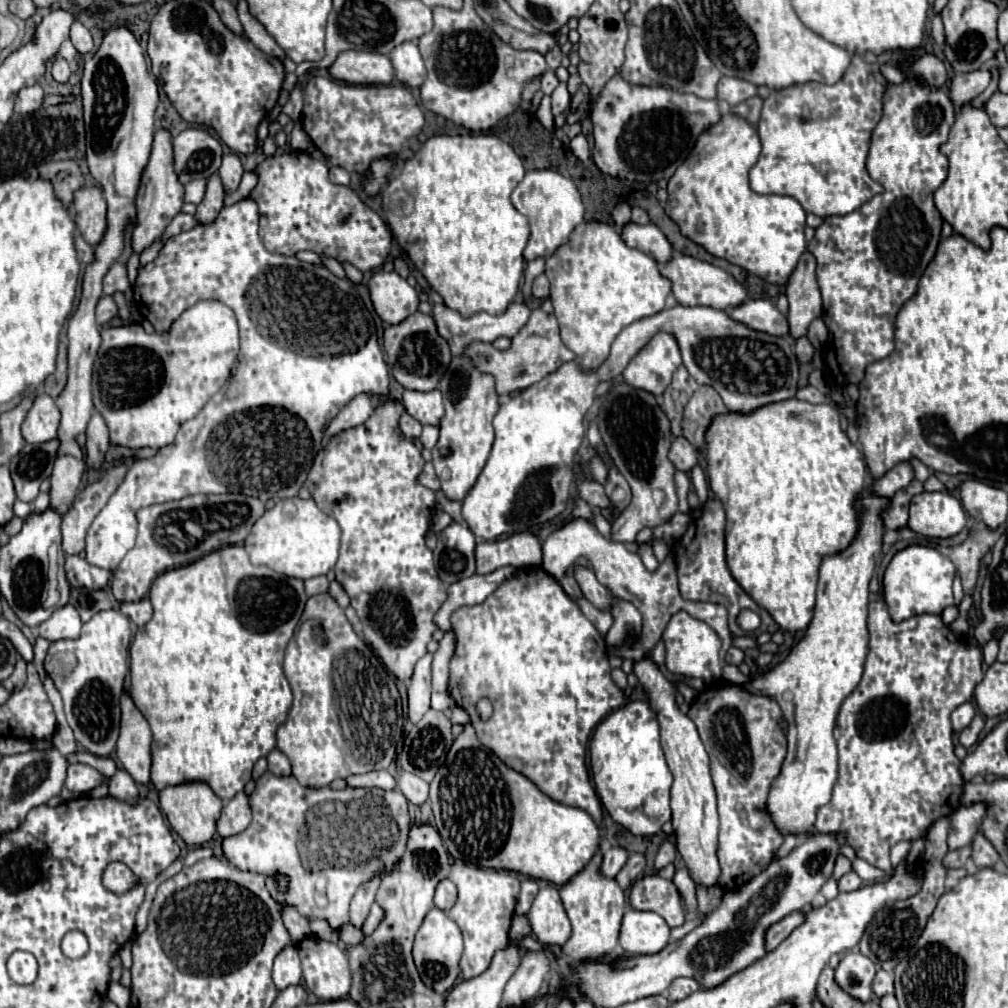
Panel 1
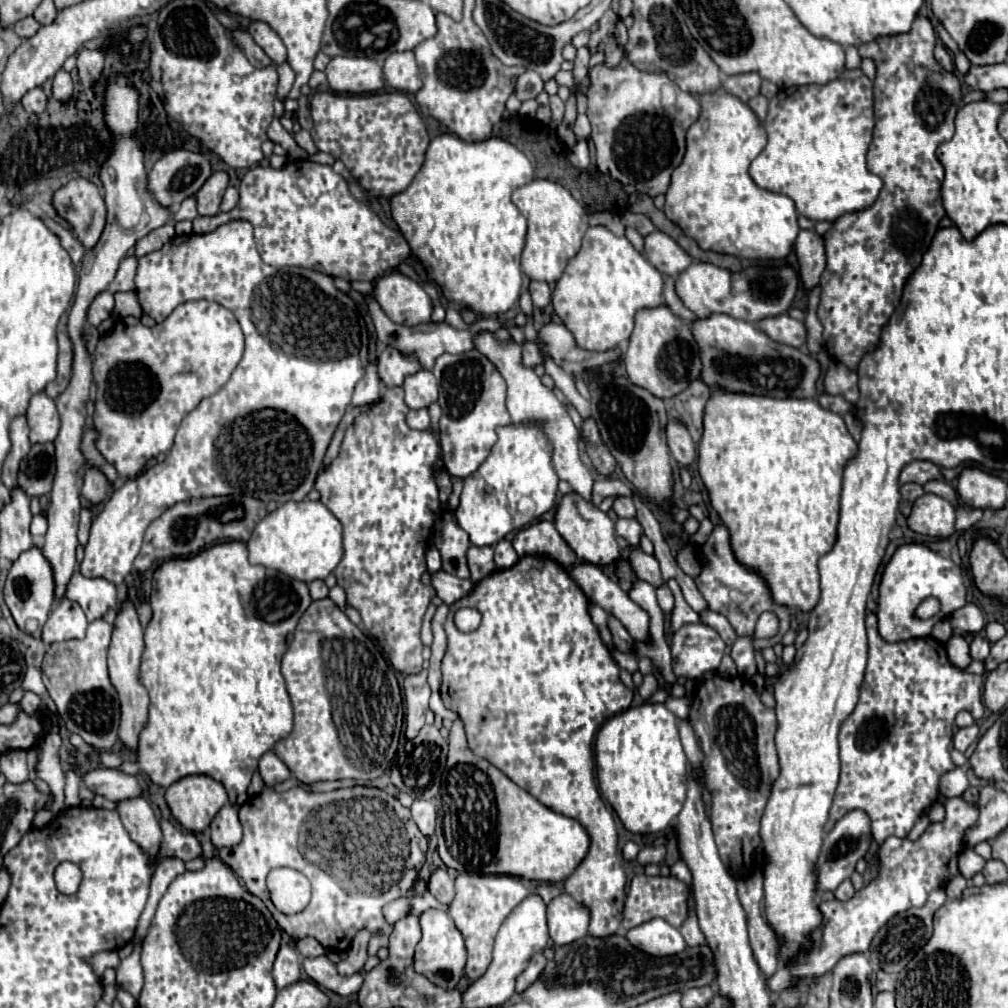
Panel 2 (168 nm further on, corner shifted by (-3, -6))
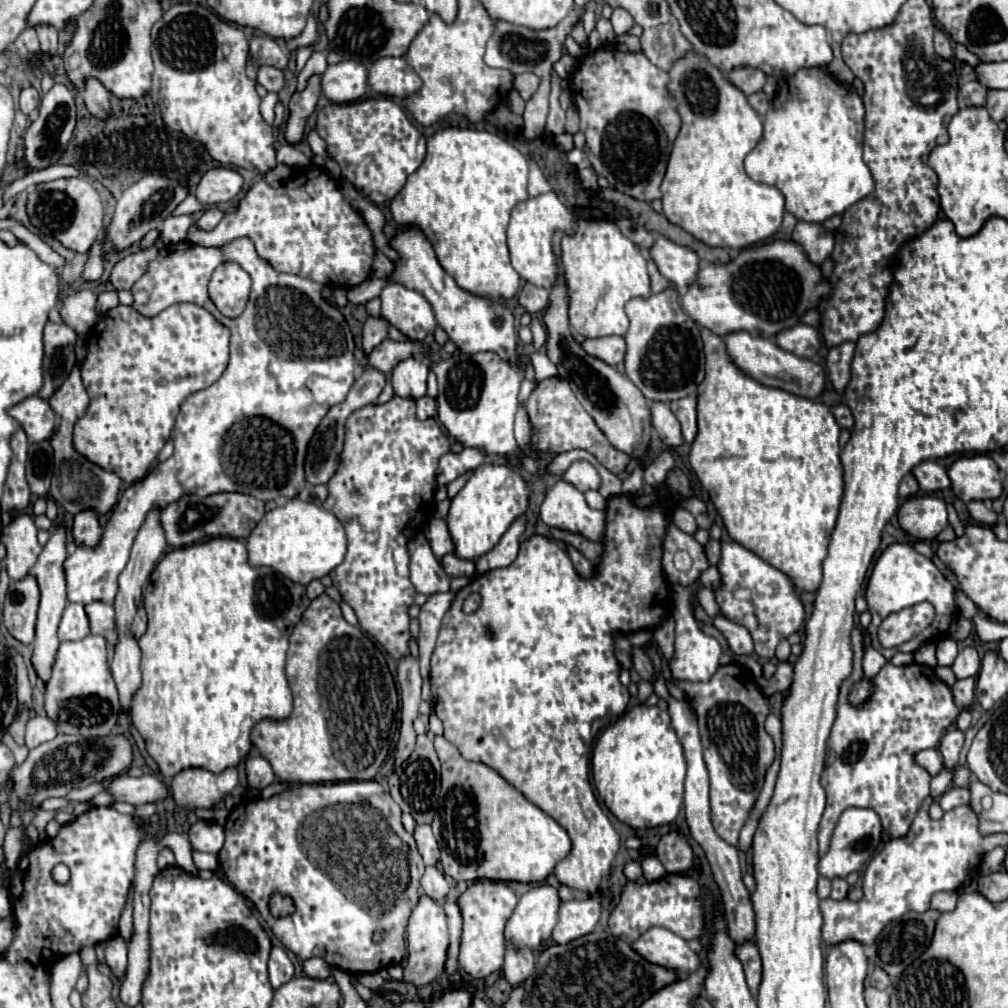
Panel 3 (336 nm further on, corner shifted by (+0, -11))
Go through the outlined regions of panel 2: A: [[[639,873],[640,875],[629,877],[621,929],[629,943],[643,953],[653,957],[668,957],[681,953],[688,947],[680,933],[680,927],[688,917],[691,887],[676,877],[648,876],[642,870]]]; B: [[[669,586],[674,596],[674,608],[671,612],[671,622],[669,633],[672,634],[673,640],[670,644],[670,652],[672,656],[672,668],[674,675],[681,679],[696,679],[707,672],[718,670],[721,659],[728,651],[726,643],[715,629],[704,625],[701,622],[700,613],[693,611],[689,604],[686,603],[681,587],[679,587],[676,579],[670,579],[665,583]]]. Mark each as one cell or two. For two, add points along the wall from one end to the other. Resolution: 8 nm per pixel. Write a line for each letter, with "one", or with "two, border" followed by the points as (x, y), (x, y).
A: two, border (679, 928), (672, 926), (664, 918), (655, 917), (624, 931)
B: two, border (700, 622), (687, 622), (673, 635)

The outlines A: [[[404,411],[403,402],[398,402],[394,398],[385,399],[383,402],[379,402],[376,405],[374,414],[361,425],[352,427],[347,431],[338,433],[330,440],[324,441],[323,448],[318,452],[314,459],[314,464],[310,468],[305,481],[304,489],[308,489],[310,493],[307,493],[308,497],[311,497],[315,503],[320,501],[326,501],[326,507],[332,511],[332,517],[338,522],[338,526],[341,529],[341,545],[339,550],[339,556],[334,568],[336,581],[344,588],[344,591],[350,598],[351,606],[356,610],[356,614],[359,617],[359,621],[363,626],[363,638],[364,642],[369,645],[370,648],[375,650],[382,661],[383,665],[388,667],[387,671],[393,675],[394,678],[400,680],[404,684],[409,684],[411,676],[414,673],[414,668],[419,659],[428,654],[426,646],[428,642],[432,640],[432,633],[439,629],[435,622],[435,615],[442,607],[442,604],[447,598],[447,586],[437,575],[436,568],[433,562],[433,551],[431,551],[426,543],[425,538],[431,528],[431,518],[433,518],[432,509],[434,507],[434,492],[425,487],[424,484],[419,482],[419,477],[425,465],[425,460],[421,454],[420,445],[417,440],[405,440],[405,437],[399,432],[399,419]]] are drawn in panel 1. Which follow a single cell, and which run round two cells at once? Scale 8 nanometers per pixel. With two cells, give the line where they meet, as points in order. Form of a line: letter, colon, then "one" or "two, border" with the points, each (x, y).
A: one

